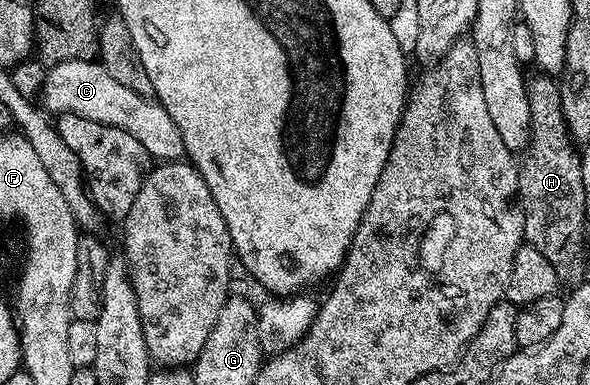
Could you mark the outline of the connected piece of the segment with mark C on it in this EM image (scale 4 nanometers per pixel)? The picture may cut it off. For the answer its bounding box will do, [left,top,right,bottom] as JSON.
[39,60,185,162]

